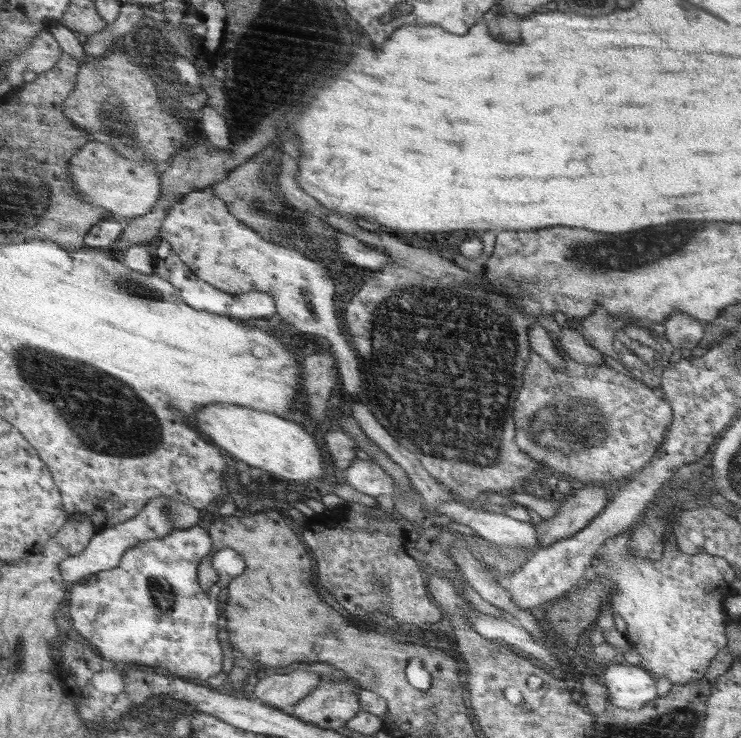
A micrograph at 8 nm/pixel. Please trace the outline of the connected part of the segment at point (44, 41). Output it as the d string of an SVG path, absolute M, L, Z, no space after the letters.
M50 30L40 31L33 40L30 48L24 49L16 58L6 65L5 78L12 86L24 86L24 74L28 70L45 73L52 70L62 58L64 50L58 39Z

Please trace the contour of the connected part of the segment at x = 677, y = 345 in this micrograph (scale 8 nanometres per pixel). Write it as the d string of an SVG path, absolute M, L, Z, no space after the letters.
M673 312L662 324L665 326L665 338L675 349L688 354L700 343L704 332L703 321L696 320L685 312Z

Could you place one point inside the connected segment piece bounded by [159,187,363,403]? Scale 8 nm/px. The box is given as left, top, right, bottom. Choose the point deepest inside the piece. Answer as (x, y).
(225, 251)

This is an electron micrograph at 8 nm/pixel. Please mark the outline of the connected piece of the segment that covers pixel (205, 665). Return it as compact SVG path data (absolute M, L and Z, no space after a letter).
M200 524L191 526L190 528L178 529L172 531L169 535L140 542L140 544L129 548L125 552L124 558L118 567L91 574L86 578L87 581L85 583L78 582L77 584L71 585L68 600L71 605L70 611L73 618L74 630L84 634L88 640L92 640L92 642L100 648L100 652L102 652L102 656L104 656L106 660L126 662L126 664L142 662L142 664L148 664L148 666L160 666L160 668L164 668L164 670L170 670L172 674L192 676L191 681L205 684L206 680L222 670L222 648L220 648L220 642L218 642L218 636L216 636L216 632L218 632L216 622L218 622L219 590L202 590L197 577L197 566L205 556L208 556L210 548L212 548L212 541L212 537L208 536L207 529Z

